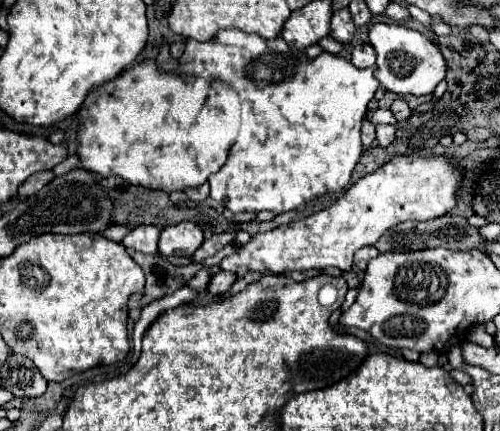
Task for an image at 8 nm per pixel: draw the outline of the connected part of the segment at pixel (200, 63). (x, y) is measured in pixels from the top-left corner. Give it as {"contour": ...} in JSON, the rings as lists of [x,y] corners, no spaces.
{"contour":[[[224,29],[216,33],[214,41],[200,43],[188,39],[184,55],[180,57],[174,73],[198,75],[208,83],[228,81],[238,91],[242,103],[242,127],[238,139],[230,147],[222,169],[208,179],[210,197],[216,203],[226,205],[226,209],[232,213],[284,213],[298,209],[324,193],[342,191],[350,183],[352,169],[362,155],[362,119],[368,103],[380,89],[376,67],[358,69],[348,59],[332,53],[322,53],[316,59],[310,59],[304,51],[290,49],[282,37],[264,39],[260,35],[248,35],[238,29]]]}

